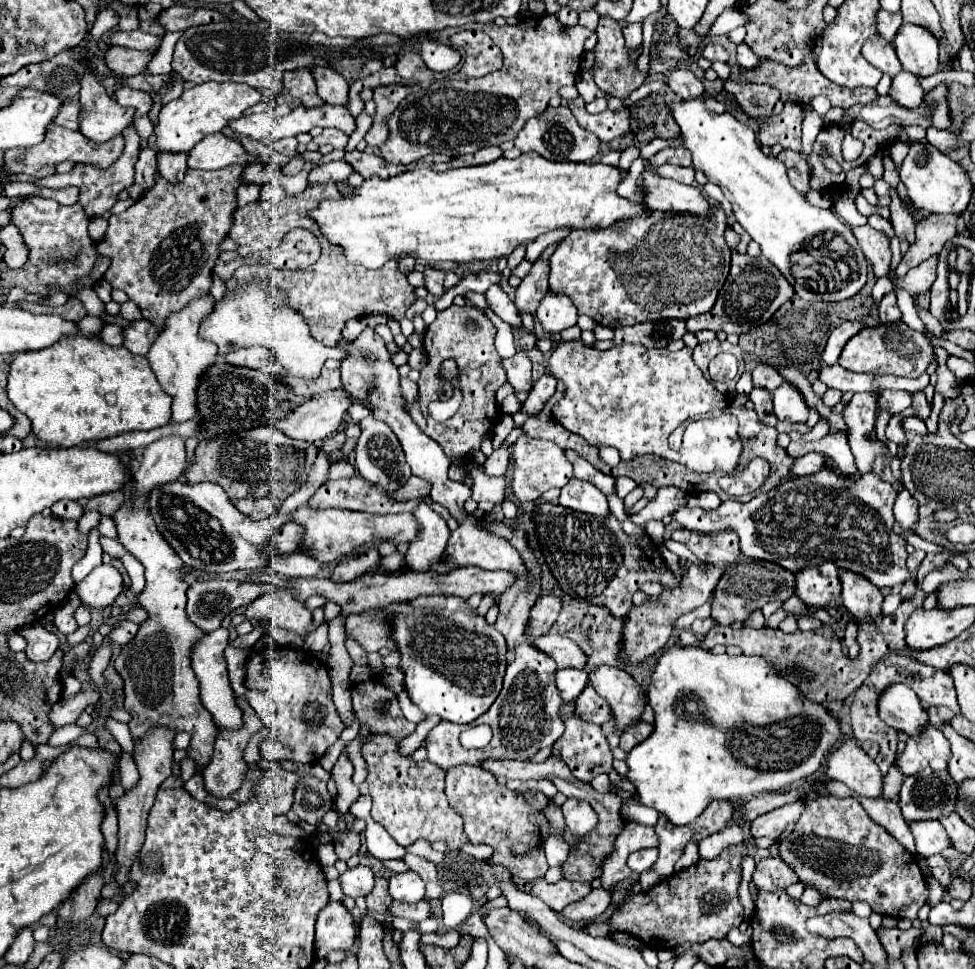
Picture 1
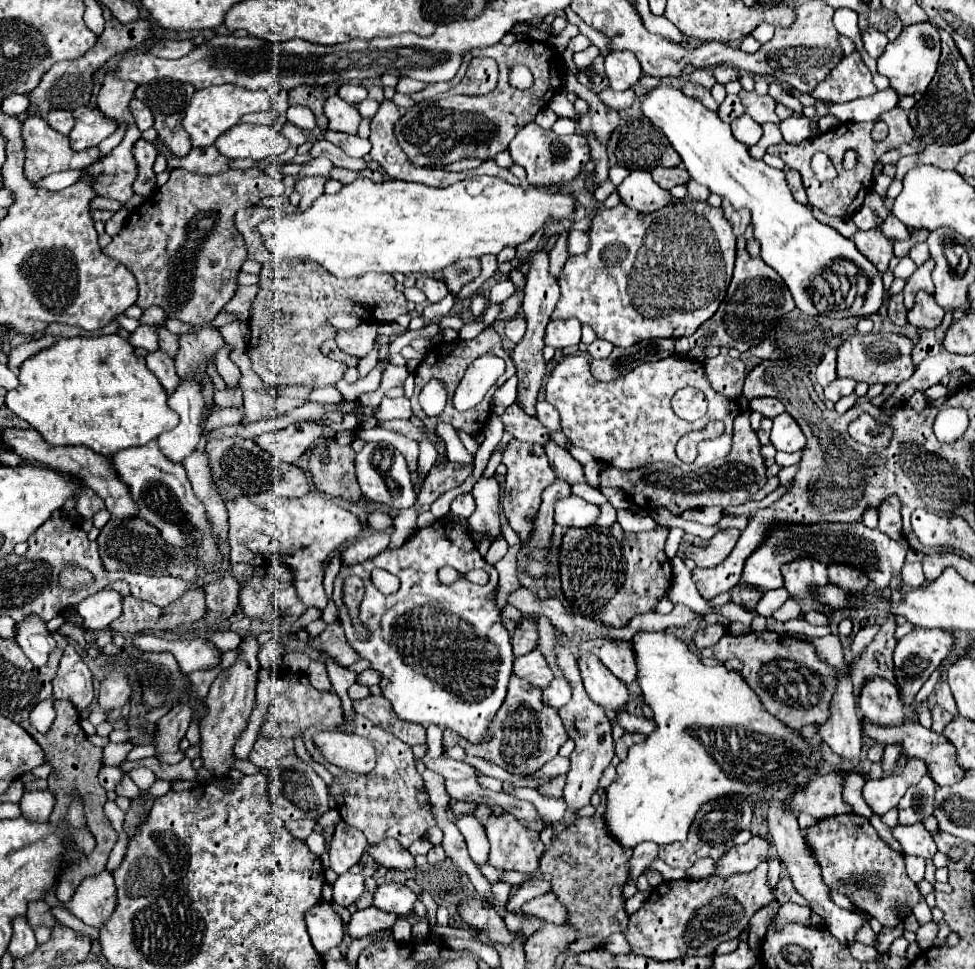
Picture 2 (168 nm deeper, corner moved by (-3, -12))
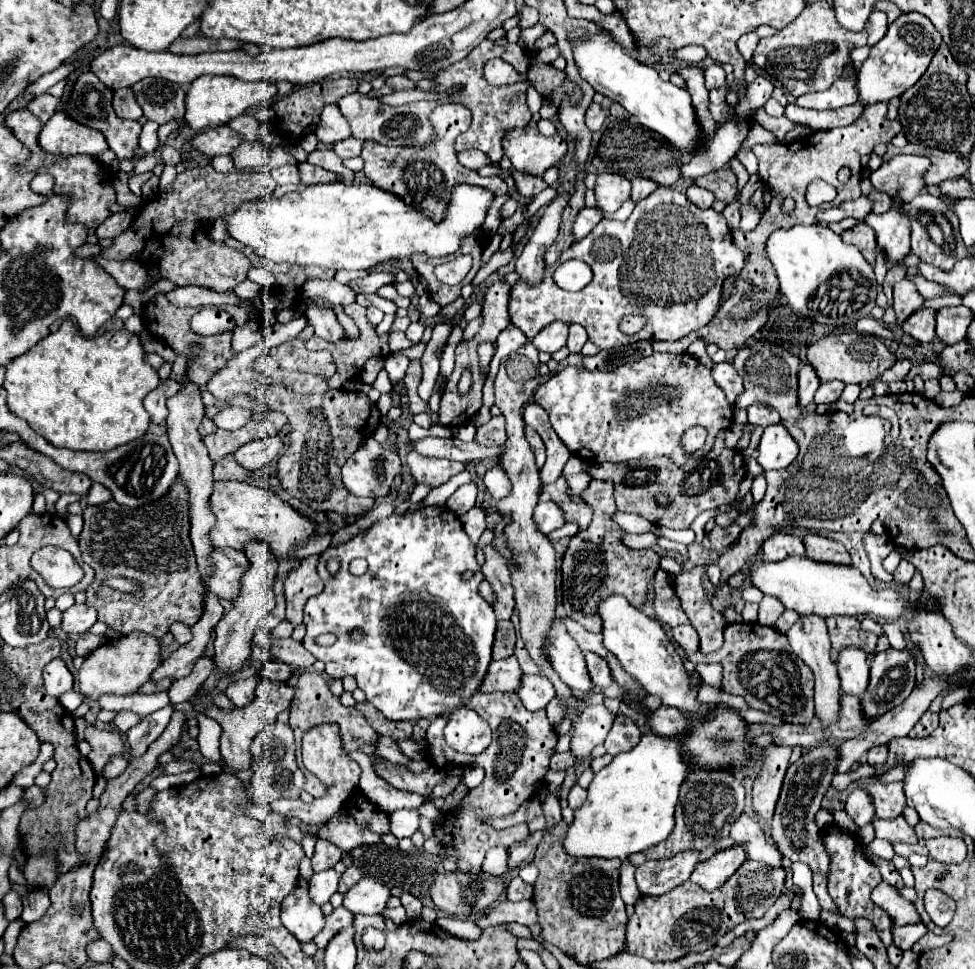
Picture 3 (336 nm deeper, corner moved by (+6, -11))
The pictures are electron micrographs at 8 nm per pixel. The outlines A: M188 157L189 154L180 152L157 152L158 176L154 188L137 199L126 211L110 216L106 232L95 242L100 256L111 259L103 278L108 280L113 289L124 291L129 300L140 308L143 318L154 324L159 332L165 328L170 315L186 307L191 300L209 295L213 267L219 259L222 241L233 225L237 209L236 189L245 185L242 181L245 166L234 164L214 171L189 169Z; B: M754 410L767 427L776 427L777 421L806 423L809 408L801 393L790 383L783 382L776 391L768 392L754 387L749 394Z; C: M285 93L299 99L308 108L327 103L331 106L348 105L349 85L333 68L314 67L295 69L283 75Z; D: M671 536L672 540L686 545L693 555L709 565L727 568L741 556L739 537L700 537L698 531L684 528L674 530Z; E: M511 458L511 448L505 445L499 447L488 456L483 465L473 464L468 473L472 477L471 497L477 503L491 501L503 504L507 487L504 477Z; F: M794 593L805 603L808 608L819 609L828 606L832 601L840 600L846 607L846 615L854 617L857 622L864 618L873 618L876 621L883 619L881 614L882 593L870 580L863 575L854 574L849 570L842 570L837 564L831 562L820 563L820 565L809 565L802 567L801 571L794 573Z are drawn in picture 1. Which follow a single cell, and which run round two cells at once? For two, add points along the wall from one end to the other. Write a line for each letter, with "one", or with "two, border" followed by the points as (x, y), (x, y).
A: two, border (188, 168), (178, 182), (170, 182), (161, 175), (158, 175)
B: two, border (772, 393), (772, 409), (777, 420)
C: two, border (311, 69), (310, 71), (316, 85), (316, 93), (324, 102)
D: one
E: two, border (481, 465), (481, 470), (484, 473), (490, 476), (503, 476)
F: two, border (839, 568), (837, 571), (841, 586), (839, 599)

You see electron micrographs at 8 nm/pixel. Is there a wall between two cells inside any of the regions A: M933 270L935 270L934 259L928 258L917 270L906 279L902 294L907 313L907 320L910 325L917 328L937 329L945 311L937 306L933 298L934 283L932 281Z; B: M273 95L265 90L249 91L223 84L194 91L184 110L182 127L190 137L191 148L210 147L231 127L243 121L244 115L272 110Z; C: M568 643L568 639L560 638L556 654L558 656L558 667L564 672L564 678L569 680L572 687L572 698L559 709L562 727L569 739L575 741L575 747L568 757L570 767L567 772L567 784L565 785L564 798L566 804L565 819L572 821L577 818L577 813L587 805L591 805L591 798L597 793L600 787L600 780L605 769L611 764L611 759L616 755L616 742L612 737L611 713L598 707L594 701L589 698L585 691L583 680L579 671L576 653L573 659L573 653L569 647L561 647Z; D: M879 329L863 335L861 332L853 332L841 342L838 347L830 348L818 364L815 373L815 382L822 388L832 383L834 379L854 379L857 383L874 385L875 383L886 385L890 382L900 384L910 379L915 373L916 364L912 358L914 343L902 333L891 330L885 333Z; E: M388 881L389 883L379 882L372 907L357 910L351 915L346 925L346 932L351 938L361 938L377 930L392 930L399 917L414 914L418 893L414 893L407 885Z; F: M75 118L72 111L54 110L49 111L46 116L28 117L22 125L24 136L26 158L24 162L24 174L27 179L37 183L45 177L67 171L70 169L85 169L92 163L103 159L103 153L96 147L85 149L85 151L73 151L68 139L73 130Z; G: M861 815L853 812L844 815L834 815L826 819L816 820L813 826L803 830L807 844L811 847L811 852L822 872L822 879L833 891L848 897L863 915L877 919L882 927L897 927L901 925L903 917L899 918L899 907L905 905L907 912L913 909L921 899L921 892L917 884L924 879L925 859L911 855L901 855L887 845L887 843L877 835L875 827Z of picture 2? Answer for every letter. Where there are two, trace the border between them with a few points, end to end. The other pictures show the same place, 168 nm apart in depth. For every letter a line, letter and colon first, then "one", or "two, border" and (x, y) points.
A: two, border (931, 293), (920, 289), (914, 297), (912, 307), (908, 310)
B: one
C: one
D: two, border (837, 347), (836, 374), (838, 377)
E: two, border (373, 906), (396, 913), (399, 916)
F: two, border (45, 117), (45, 121), (55, 130), (67, 136)
G: two, border (904, 855), (902, 857), (905, 866), (904, 870), (916, 884)

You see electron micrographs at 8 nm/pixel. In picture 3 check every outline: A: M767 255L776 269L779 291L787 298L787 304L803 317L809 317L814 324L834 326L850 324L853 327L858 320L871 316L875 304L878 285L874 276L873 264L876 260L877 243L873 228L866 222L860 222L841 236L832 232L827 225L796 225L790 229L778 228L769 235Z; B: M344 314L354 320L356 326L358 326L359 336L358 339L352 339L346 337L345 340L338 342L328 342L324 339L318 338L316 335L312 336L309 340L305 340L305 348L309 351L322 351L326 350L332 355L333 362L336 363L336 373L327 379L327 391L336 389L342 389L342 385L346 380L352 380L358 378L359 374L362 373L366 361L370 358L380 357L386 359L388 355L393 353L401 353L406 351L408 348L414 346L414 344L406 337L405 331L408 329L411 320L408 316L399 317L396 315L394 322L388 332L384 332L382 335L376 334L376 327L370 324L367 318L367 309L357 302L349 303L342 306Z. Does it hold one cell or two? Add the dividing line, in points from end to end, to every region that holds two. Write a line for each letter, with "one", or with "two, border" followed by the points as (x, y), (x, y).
A: two, border (841, 236), (844, 242), (853, 245), (872, 264)
B: two, border (404, 331), (393, 331), (389, 335), (387, 344), (392, 353)

